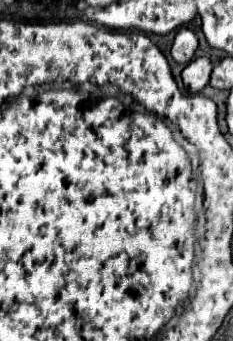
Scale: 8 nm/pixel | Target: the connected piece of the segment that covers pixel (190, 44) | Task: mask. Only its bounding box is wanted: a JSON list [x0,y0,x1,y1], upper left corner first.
[172,27,198,63]

